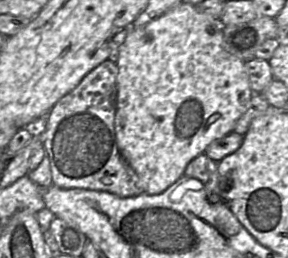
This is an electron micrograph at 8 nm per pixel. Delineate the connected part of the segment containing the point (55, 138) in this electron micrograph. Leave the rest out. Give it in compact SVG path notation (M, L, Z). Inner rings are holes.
M107 59L87 73L80 83L62 96L50 109L42 124L41 143L50 160L53 185L59 188L79 188L107 191L120 197L144 193L141 180L123 158L116 141L114 120L117 94L116 62Z

